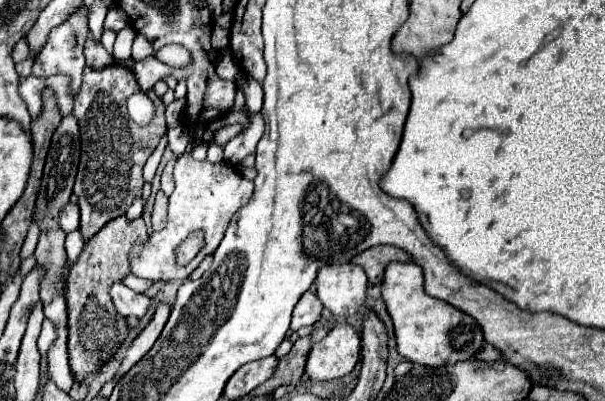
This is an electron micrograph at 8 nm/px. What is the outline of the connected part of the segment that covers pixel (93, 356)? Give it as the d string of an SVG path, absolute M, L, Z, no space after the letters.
M116 217L102 229L102 233L98 233L98 237L94 237L94 241L84 245L82 255L70 267L64 293L68 305L68 357L70 371L78 383L98 375L100 367L114 357L128 335L126 317L118 315L114 309L110 287L130 275L130 251L146 239L148 233L142 217L132 223L126 217Z

